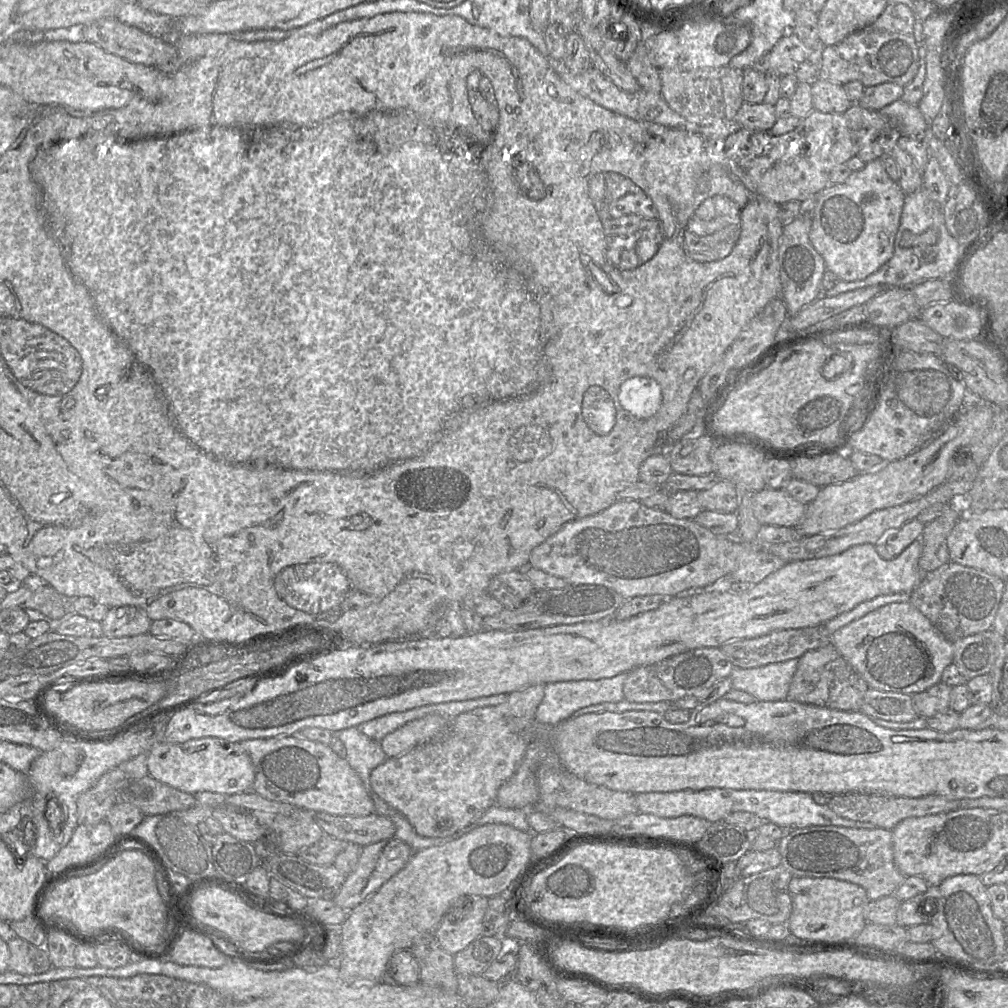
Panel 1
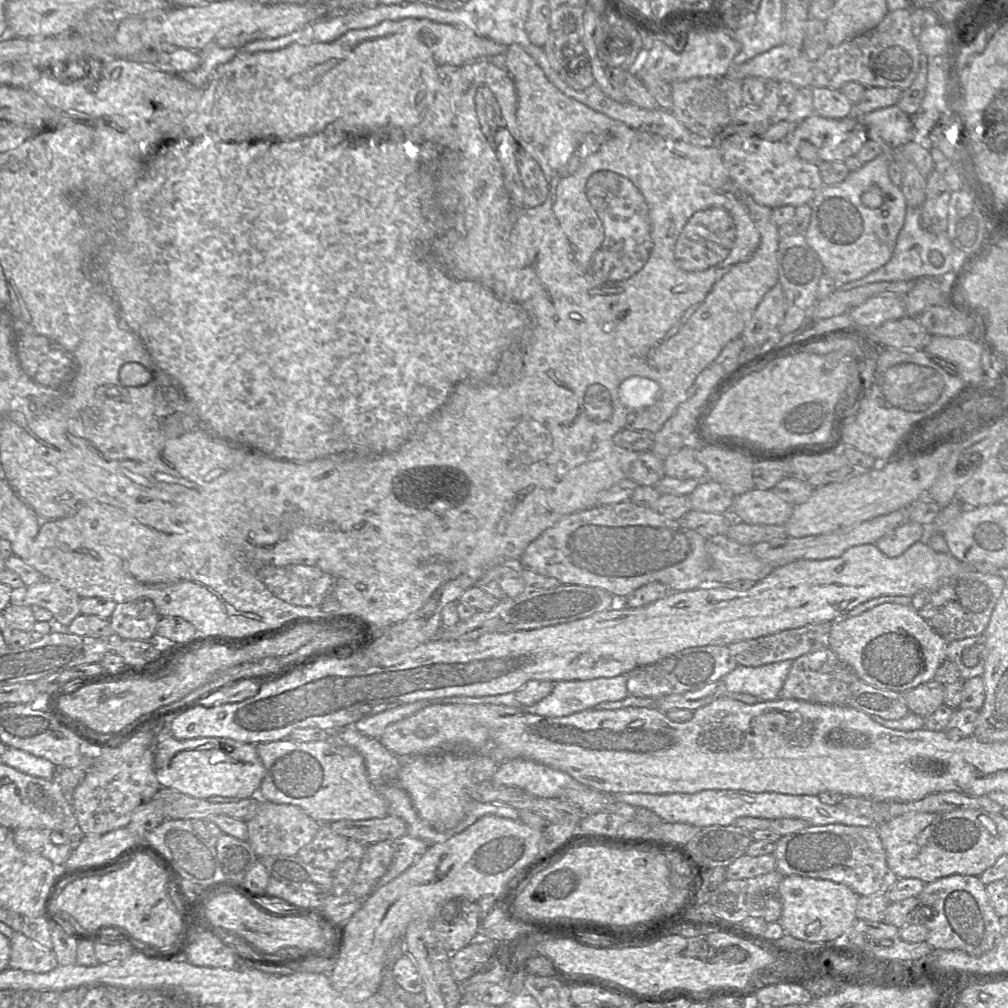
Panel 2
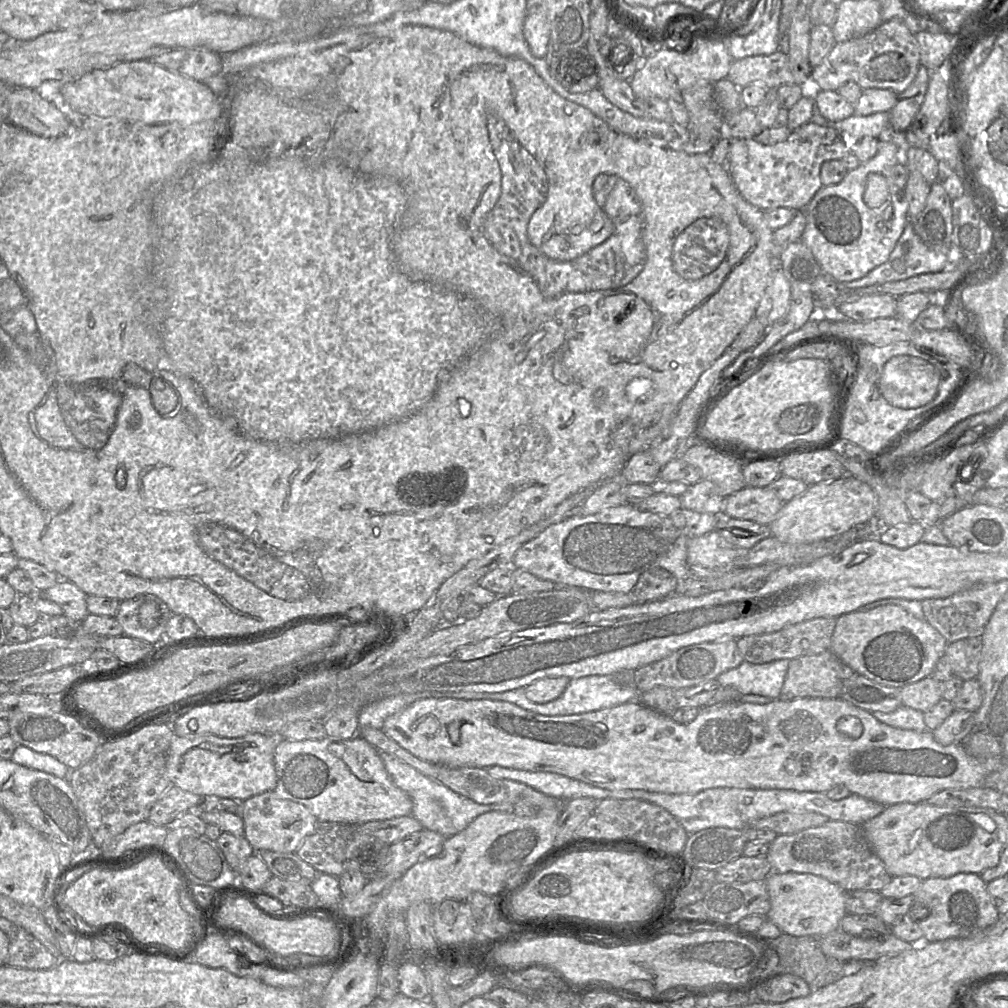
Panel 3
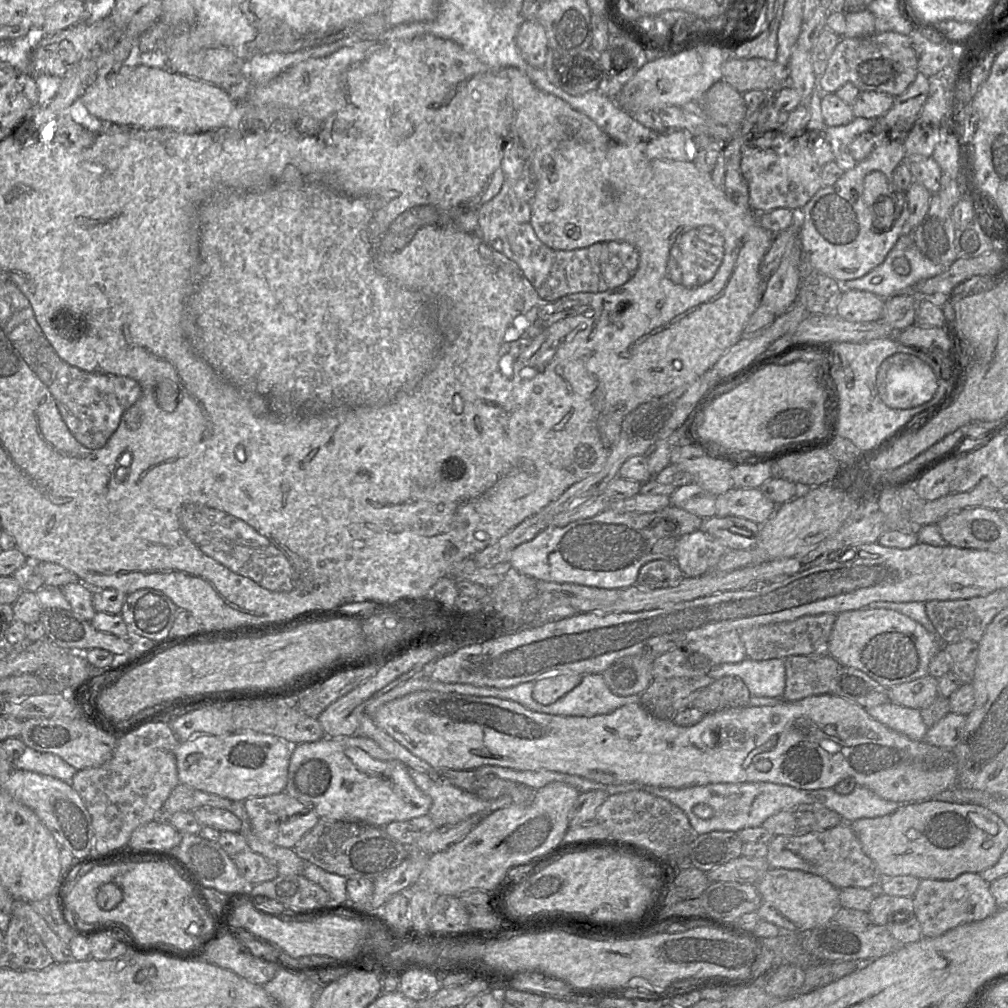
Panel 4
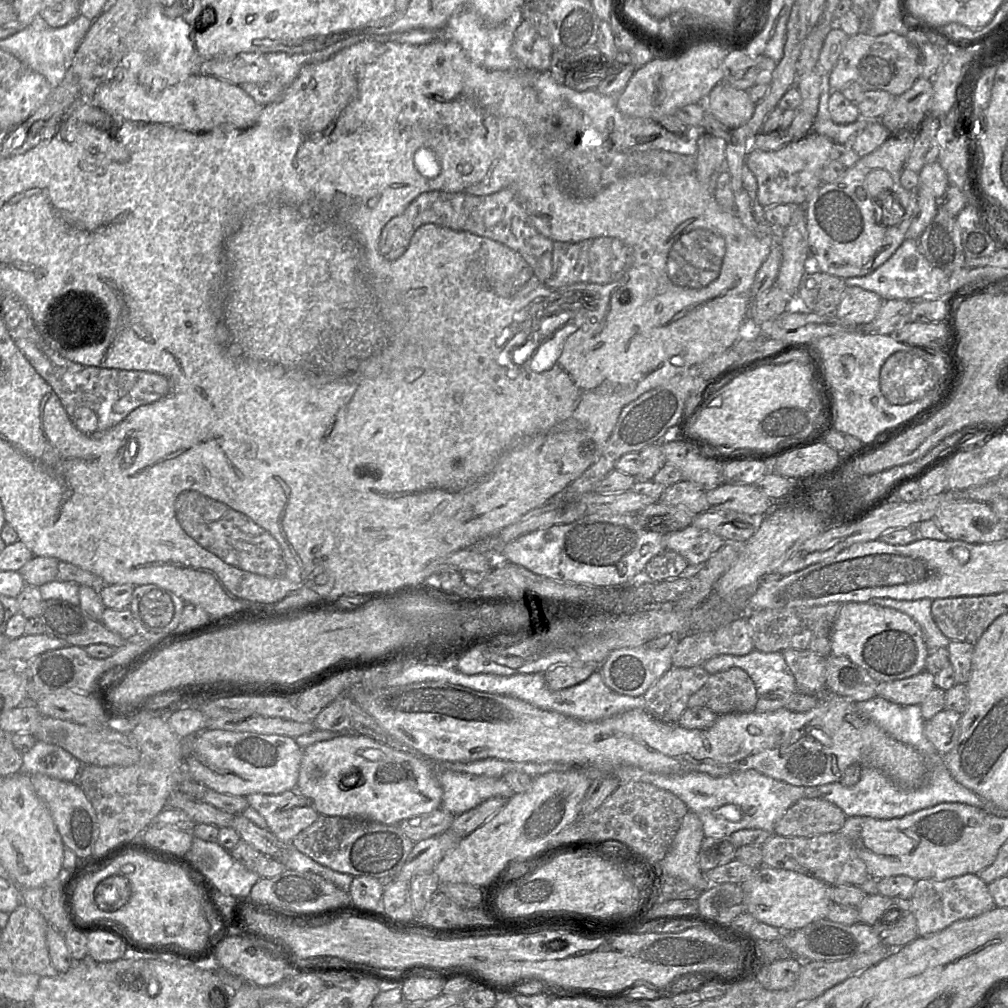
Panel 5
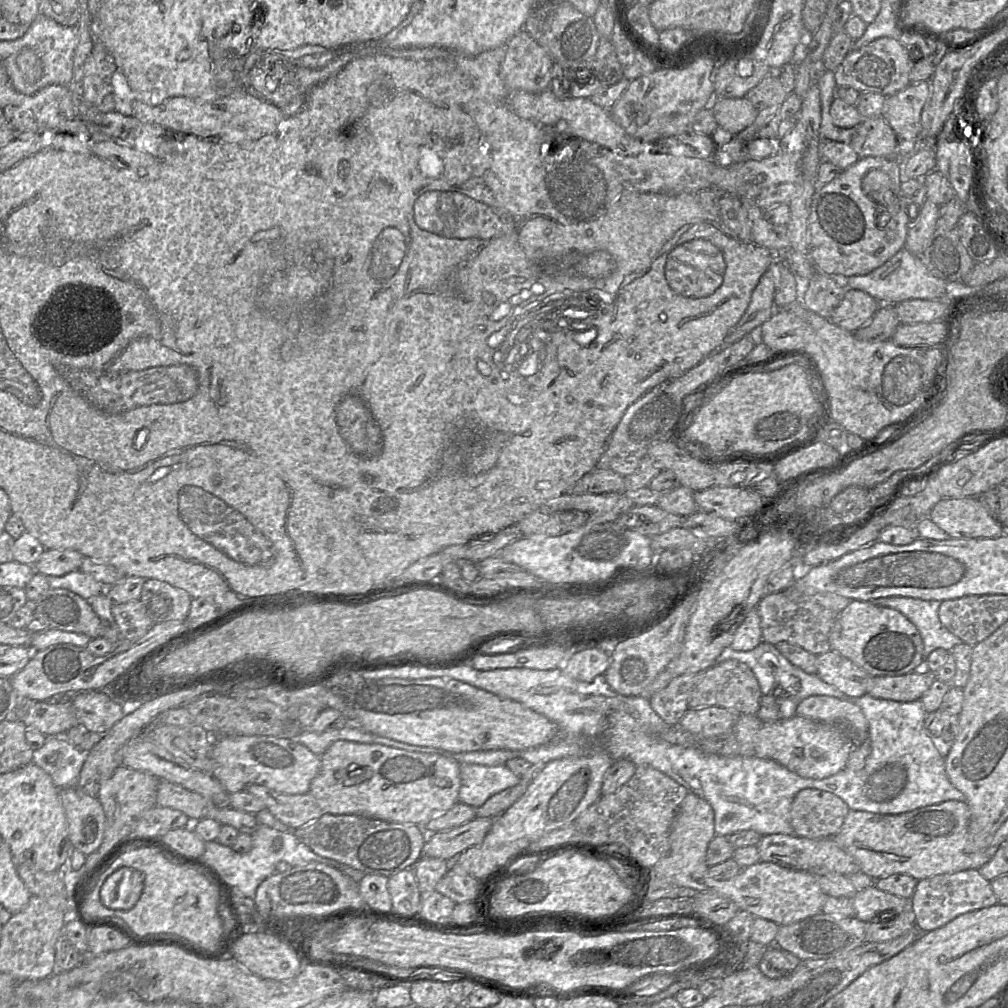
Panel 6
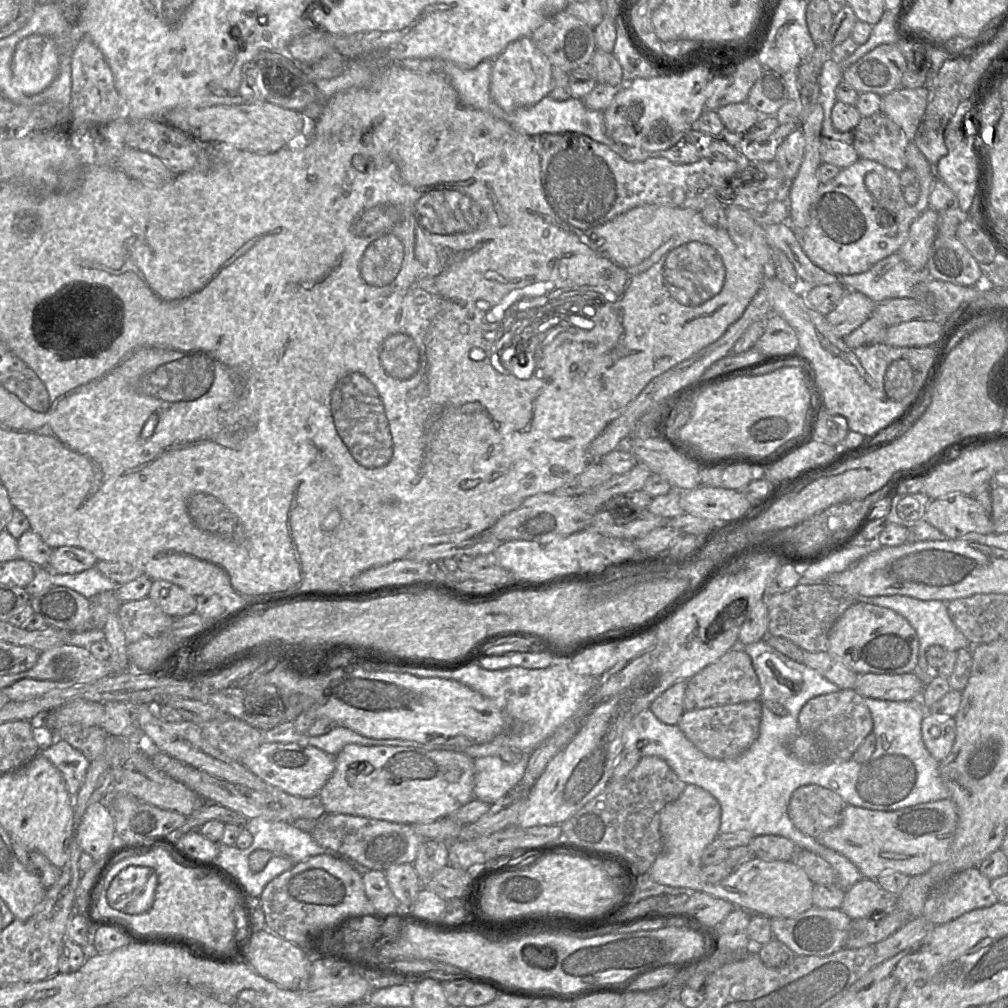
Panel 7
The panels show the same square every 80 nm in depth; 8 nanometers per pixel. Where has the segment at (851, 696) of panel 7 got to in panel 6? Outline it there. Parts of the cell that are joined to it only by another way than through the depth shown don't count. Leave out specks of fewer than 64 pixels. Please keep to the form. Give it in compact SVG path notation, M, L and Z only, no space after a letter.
M809 696L796 708L796 715L843 727L854 745L869 739L869 724L861 708L848 698Z

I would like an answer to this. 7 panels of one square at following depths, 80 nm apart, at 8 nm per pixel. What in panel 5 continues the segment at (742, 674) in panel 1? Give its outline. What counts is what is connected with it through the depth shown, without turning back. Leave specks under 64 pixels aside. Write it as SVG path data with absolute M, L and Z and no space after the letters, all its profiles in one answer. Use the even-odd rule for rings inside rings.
M752 650L742 656L721 654L703 665L709 675L738 667L747 672L755 684L759 697L786 697L786 691L794 691L793 674L782 652ZM766 682L768 683L765 683Z

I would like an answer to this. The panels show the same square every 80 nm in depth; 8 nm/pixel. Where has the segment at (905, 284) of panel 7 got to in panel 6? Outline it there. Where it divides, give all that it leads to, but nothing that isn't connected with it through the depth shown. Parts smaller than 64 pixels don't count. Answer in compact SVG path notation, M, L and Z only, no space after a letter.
M904 247L883 265L866 275L847 278L848 287L868 293L880 304L895 305L905 300L932 300L949 297L951 285L929 273L920 257L916 257Z

